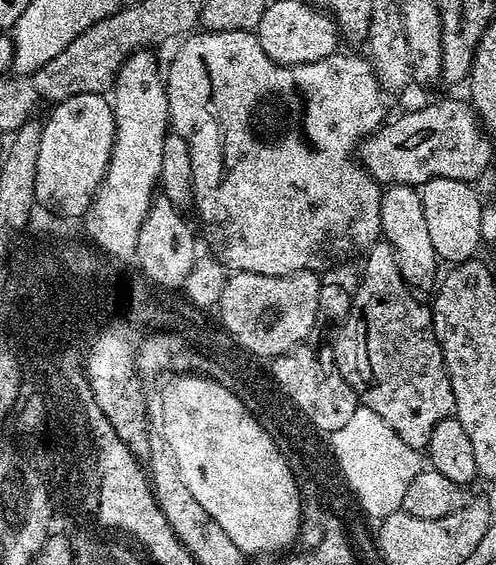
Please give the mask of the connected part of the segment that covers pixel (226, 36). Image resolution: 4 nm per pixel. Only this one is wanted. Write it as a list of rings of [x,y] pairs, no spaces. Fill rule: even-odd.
[[[201,30],[200,35],[192,33],[183,40],[184,43],[176,51],[176,56],[172,59],[172,64],[166,67],[166,79],[168,89],[168,117],[170,127],[173,132],[181,135],[189,146],[190,162],[193,165],[193,199],[194,211],[197,216],[203,211],[218,211],[216,209],[216,191],[224,189],[224,195],[236,187],[236,183],[228,181],[218,181],[220,175],[220,163],[240,163],[240,167],[248,167],[252,163],[252,219],[248,223],[256,223],[251,227],[251,231],[244,231],[248,239],[240,239],[242,245],[228,245],[228,223],[220,223],[216,219],[216,231],[212,231],[212,223],[206,221],[206,217],[198,217],[202,224],[203,230],[207,232],[210,243],[209,249],[211,254],[223,265],[229,272],[249,271],[250,273],[262,273],[263,275],[292,275],[295,271],[315,271],[324,273],[327,267],[335,265],[339,259],[344,259],[347,255],[359,256],[367,252],[373,243],[381,238],[380,233],[380,197],[382,194],[381,184],[377,183],[368,173],[368,168],[358,162],[354,152],[359,148],[360,140],[367,139],[377,131],[385,122],[384,116],[384,98],[385,92],[382,90],[380,83],[376,80],[376,69],[363,54],[360,55],[343,55],[337,53],[326,57],[322,61],[314,61],[306,65],[278,65],[266,57],[262,45],[257,41],[255,34],[251,31],[205,31]],[[214,107],[218,107],[218,113],[221,113],[220,119],[224,119],[224,131],[228,131],[228,151],[242,151],[244,159],[242,161],[220,161],[220,147],[218,147],[218,133],[214,127]]]

